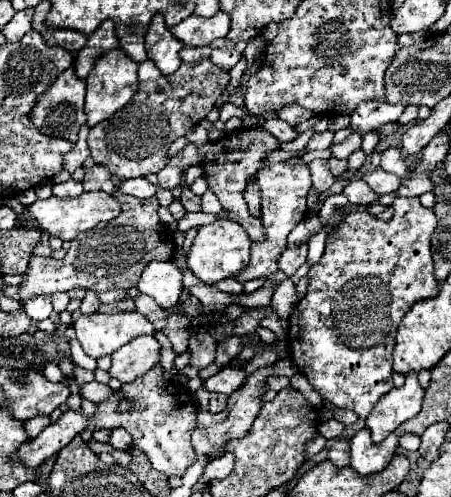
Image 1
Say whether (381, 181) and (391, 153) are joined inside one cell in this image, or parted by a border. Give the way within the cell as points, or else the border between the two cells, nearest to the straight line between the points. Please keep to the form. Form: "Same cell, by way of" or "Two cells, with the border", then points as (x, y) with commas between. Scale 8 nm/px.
Two cells, with the border (379, 169), (384, 169), (386, 172), (389, 172), (390, 174), (395, 174), (396, 176), (398, 176), (398, 178), (402, 179)

